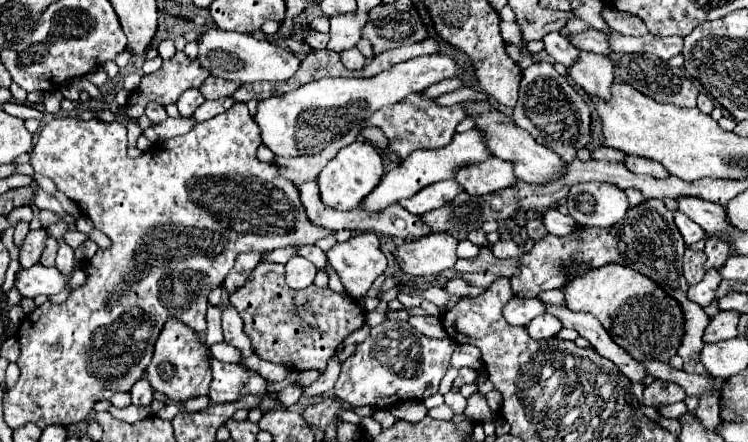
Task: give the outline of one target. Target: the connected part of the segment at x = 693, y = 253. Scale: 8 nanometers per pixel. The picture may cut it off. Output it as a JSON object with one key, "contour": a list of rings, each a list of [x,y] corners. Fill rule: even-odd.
{"contour":[[[685,248],[685,260],[683,260],[683,274],[689,282],[689,286],[695,286],[697,282],[703,280],[705,276],[705,264],[707,256],[703,254],[703,250],[691,250],[691,248]]]}

